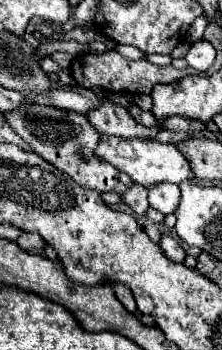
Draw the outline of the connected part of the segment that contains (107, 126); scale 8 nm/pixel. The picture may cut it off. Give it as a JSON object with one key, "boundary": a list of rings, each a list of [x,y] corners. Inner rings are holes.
{"boundary":[[[102,101],[102,105],[88,113],[90,123],[102,135],[116,135],[122,139],[154,139],[160,131],[156,127],[140,125],[126,107],[120,107],[112,101]]]}

